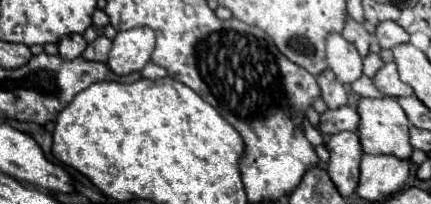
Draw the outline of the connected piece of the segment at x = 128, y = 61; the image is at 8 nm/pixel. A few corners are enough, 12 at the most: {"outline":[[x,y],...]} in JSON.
{"outline":[[150,27],[120,31],[108,67],[116,75],[142,71],[154,51]]}

